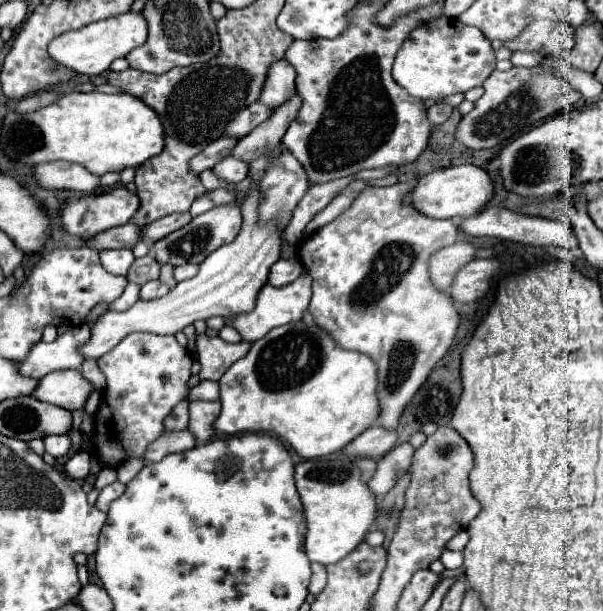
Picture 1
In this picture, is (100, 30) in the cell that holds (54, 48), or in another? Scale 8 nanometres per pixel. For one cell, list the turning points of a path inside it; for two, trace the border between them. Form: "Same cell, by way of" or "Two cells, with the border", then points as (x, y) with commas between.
Same cell, by way of (77, 43)

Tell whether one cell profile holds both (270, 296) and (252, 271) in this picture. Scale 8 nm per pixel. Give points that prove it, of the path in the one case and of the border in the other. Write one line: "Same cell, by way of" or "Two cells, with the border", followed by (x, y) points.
Two cells, with the border (226, 320), (232, 321), (238, 316), (249, 314), (253, 311), (261, 289), (268, 282)

